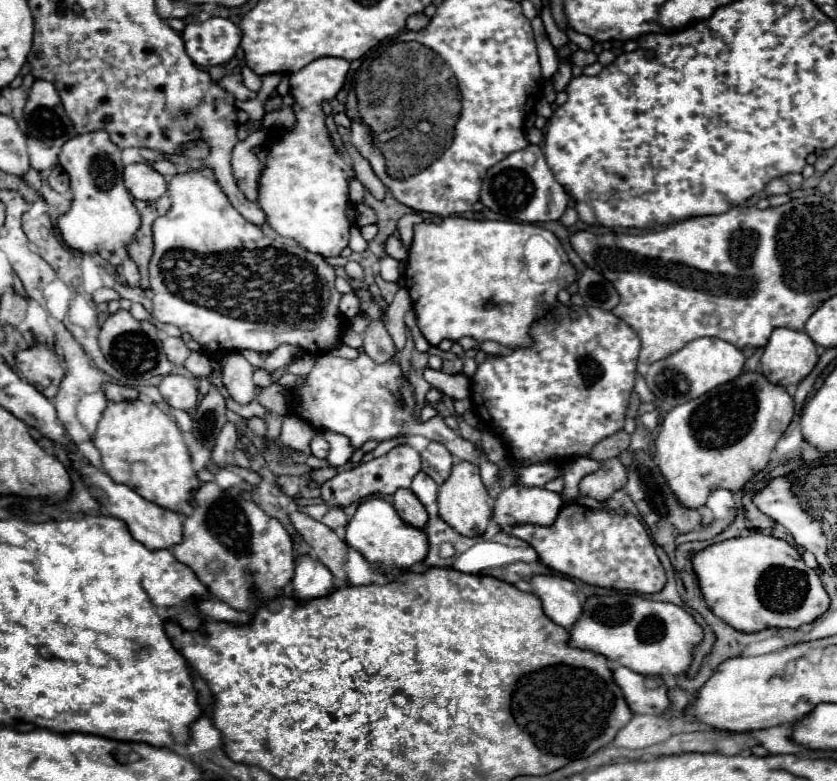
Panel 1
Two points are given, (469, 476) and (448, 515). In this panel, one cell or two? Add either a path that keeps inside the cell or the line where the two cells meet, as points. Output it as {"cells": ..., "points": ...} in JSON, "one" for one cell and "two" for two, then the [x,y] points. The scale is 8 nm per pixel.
{"cells":"one","points":[[456,495]]}

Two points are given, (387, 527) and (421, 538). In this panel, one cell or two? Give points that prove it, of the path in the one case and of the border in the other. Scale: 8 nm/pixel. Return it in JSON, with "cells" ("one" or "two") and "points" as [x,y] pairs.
{"cells":"one","points":[[403,533]]}

